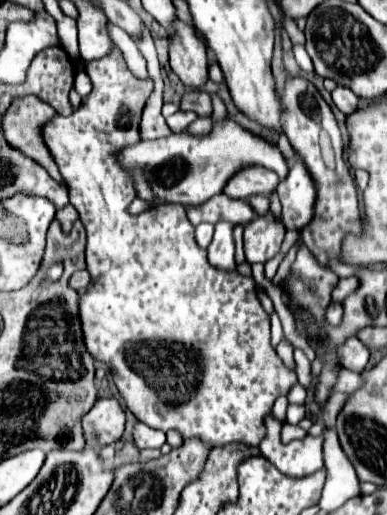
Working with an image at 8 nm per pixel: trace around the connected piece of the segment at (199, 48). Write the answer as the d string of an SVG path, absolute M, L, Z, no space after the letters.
M182 21L174 23L176 33L170 37L170 65L186 87L202 89L208 81L206 45L194 35L194 29Z

